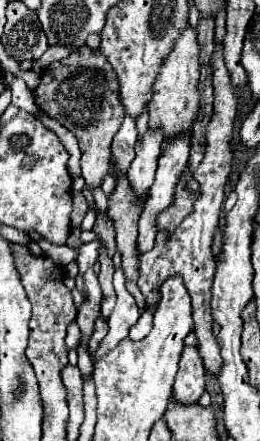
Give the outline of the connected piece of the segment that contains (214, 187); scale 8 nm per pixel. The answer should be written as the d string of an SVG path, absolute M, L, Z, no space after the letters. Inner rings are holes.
M215 43L215 51L211 57L211 81L213 81L213 115L211 121L207 123L205 131L205 157L193 177L199 183L199 197L195 199L195 209L183 219L183 223L175 229L173 235L169 233L159 233L155 247L147 253L141 255L141 277L139 277L139 287L143 295L147 297L147 305L153 307L159 301L159 287L163 281L167 281L173 275L183 275L185 287L193 299L193 319L195 319L195 333L199 339L199 353L203 357L205 369L213 375L219 375L221 367L221 355L217 341L211 333L211 311L209 311L209 299L211 299L211 285L213 285L213 263L215 257L211 253L213 245L213 235L219 223L219 213L225 201L225 183L231 173L231 139L233 139L233 121L237 115L237 95L233 91L229 71L223 61L223 45Z

